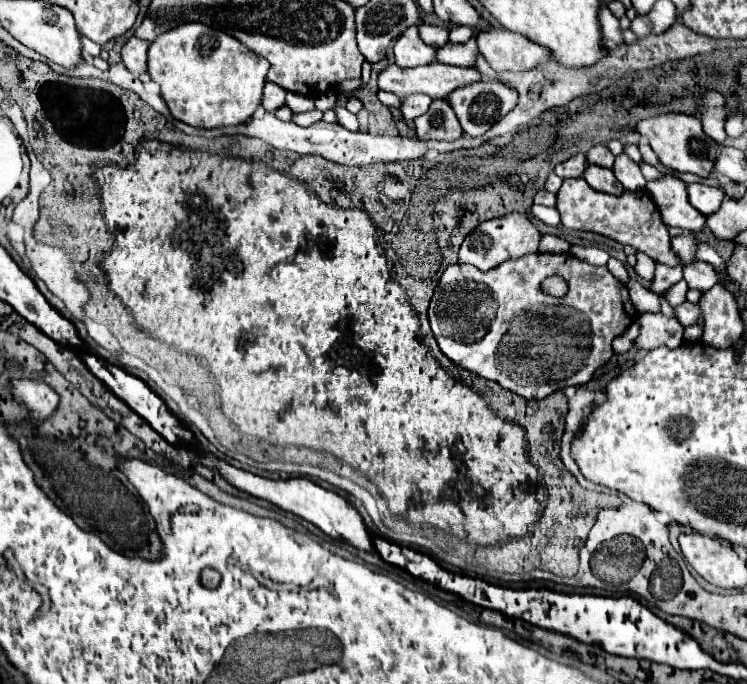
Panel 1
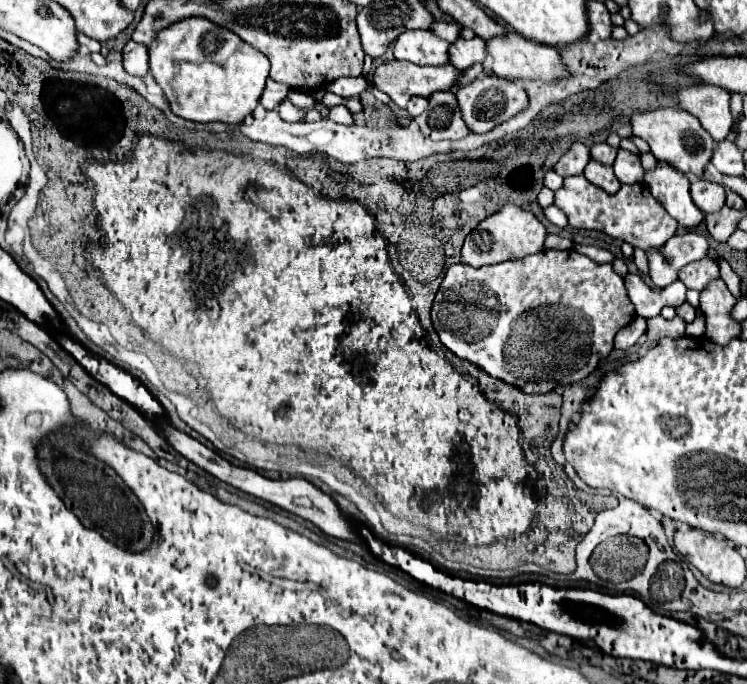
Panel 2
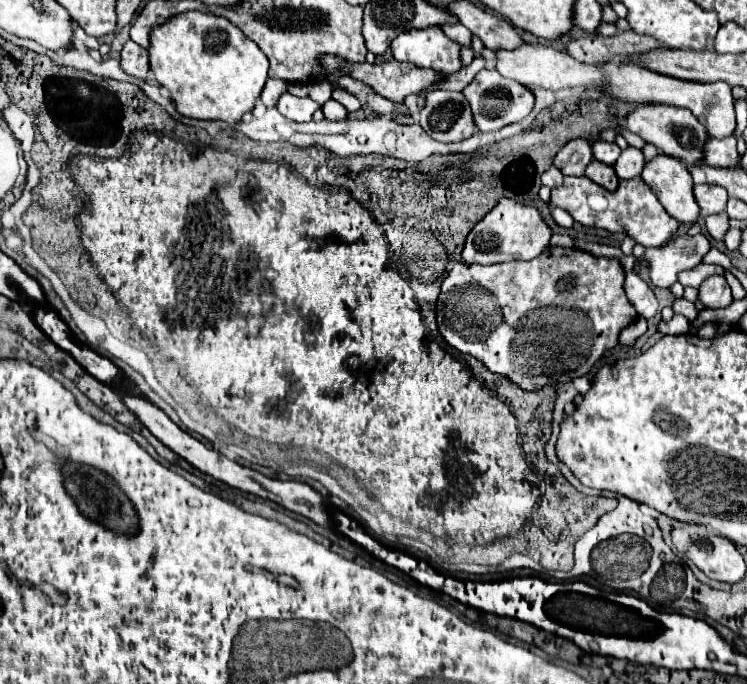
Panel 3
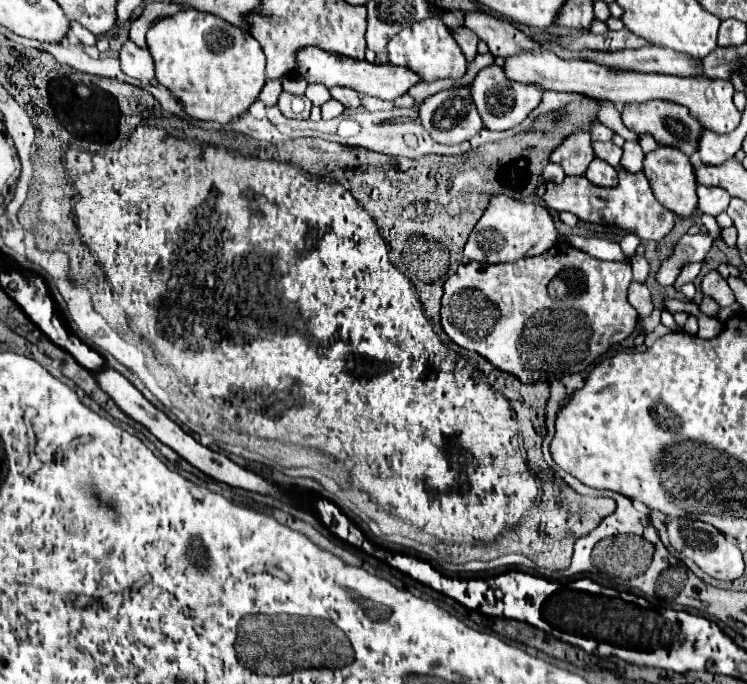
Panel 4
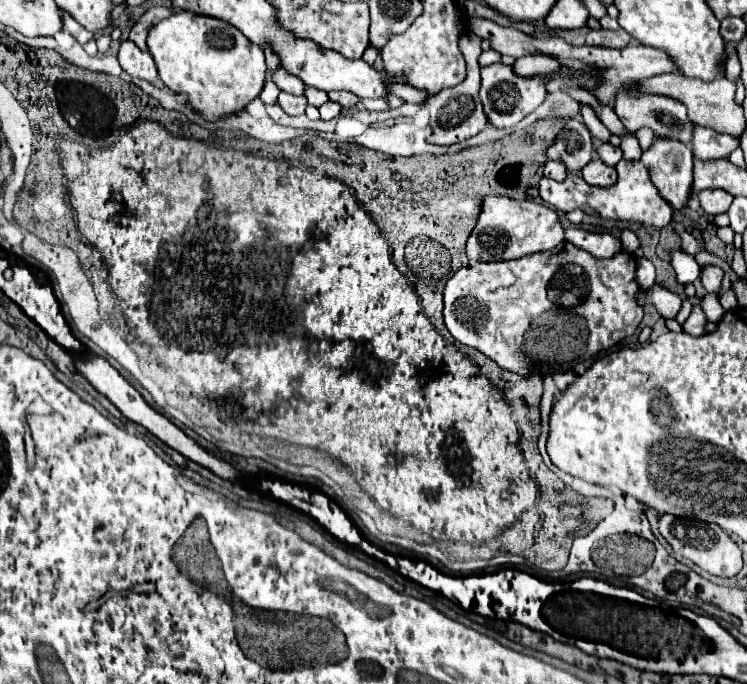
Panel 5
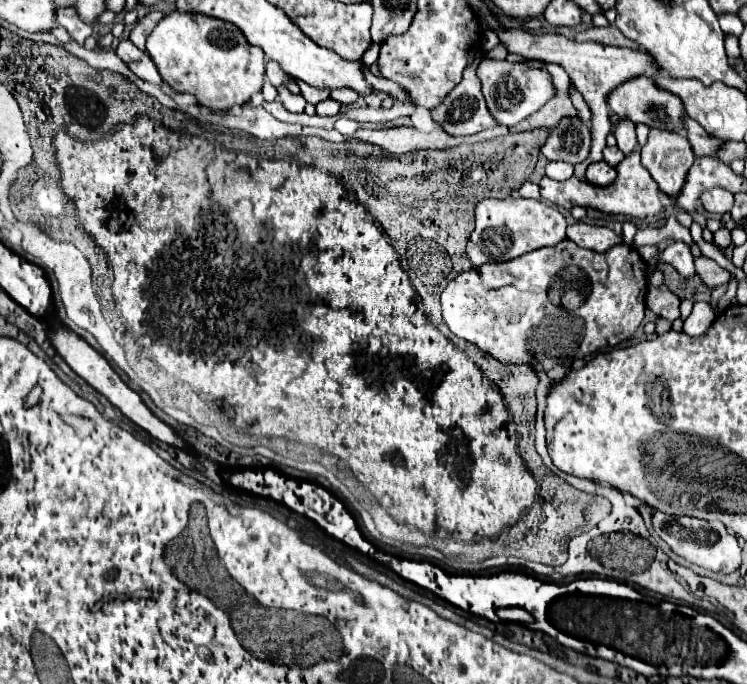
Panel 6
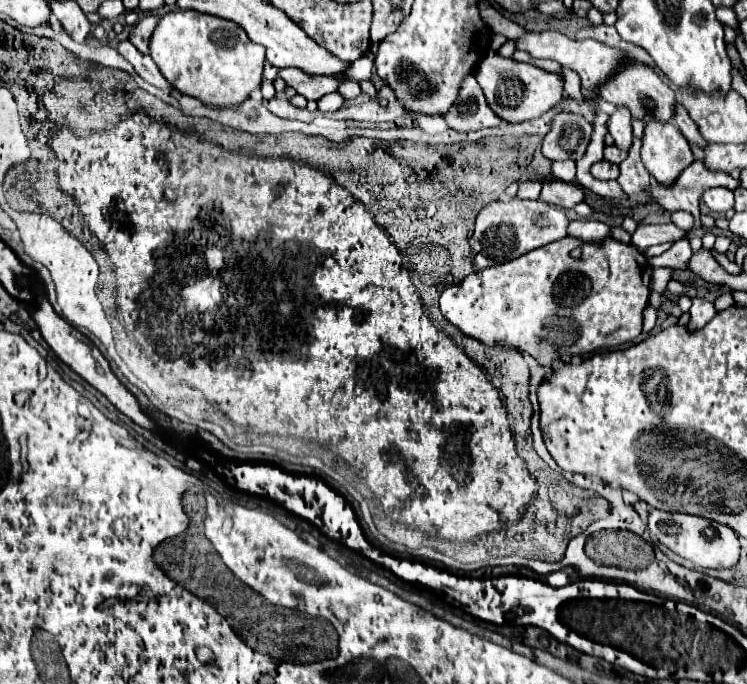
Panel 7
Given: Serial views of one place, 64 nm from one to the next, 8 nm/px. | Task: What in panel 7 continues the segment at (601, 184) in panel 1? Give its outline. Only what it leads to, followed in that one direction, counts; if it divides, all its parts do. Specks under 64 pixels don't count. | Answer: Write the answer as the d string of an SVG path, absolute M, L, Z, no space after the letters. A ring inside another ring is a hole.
M600 160L596 162L592 168L590 168L592 176L598 178L598 180L616 180L620 176L620 170L616 164L610 164L606 160Z

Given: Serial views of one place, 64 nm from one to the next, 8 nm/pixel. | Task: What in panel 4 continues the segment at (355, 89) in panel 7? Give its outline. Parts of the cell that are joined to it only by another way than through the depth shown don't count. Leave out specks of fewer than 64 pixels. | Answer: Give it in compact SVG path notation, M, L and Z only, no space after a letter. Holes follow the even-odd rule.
M332 88L330 94L334 100L342 102L346 108L358 108L360 106L360 96L356 92L352 92L350 88Z

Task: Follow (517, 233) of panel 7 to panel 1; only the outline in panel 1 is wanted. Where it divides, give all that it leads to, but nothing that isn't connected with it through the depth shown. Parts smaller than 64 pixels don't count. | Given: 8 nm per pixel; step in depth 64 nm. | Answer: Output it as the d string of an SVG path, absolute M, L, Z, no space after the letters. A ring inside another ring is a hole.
M508 212L500 218L492 218L482 222L478 228L474 228L466 240L460 246L458 260L476 266L478 270L488 270L494 268L510 258L520 258L530 252L538 252L538 242L540 242L540 230L534 226L534 222L524 214L524 212Z

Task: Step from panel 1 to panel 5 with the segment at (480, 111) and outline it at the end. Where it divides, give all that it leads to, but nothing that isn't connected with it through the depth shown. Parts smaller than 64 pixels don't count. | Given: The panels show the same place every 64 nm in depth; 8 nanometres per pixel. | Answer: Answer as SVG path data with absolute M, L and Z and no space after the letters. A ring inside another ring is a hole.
M502 62L490 64L480 68L482 86L480 86L480 98L484 104L484 112L492 126L496 128L512 128L522 118L526 118L530 112L534 112L546 98L546 80L542 76L518 76L512 66L506 66Z

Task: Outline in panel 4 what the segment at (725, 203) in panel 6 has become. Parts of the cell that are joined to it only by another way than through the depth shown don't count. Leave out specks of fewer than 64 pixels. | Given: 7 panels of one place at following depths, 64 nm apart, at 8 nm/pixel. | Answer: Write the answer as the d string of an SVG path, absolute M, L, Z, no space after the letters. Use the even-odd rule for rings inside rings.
M698 186L698 208L702 214L718 216L728 208L728 204L730 204L730 196L728 192L724 192L724 188Z

